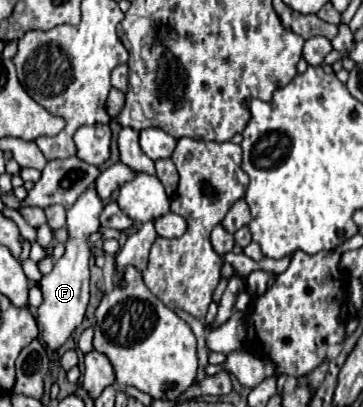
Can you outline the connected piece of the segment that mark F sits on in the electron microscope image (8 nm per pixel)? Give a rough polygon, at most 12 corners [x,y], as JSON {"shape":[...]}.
{"shape":[[90,187],[66,213],[68,241],[38,307],[58,351],[88,307],[88,237],[104,203]]}

